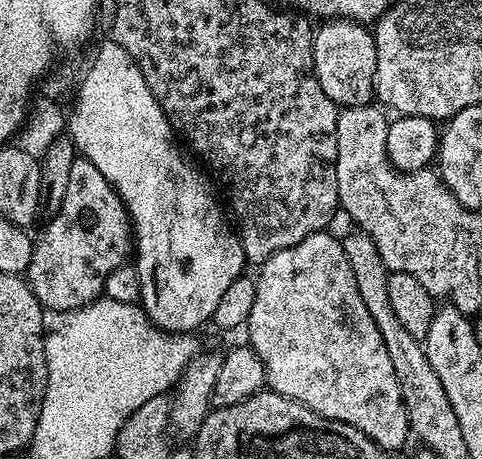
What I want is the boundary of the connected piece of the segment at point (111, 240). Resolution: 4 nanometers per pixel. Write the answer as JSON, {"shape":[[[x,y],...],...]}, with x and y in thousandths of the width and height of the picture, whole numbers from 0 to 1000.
{"shape":[[[160,344],[145,373],[143,405],[137,407],[127,453],[98,481],[102,484],[91,492],[89,508],[73,523],[68,562],[56,582],[52,608],[91,673],[141,680],[174,671],[178,662],[189,662],[216,643],[226,597],[266,573],[276,549],[272,473],[263,468],[263,453],[253,431],[241,423],[237,405],[222,394],[218,379],[210,379],[210,370],[193,362],[193,353]]]}

